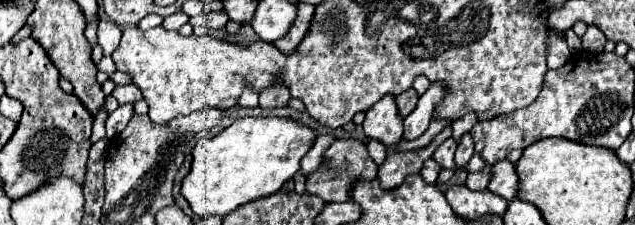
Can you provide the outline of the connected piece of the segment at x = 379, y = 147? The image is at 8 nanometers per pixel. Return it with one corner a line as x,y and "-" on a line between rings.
369,139
367,149
375,163
377,163
378,166
381,165
386,157
386,146
380,141

